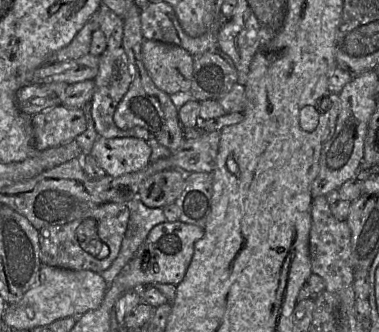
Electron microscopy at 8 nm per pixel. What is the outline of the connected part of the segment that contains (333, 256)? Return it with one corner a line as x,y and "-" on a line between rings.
326,196
312,199
309,255
311,271
324,280
326,291
335,293
352,287
354,270
351,267
350,229
346,220
339,221
332,215

